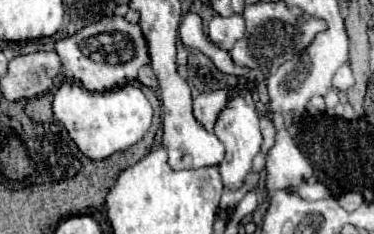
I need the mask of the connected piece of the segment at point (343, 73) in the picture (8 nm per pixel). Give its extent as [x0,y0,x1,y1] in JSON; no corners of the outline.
[334,65,354,91]

